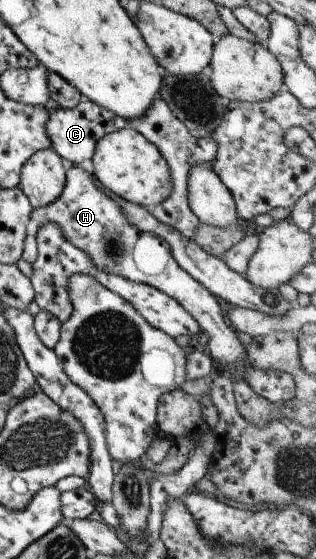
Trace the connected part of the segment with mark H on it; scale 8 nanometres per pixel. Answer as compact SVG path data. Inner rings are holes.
M67 165L66 185L61 196L51 205L33 209L32 218L28 220L26 226L22 254L23 260L29 264L33 264L38 257L36 235L40 226L45 223L61 229L68 241L89 254L98 269L124 276L133 282L151 285L180 302L207 337L206 353L223 368L240 373L259 398L268 405L279 407L295 398L294 378L279 369L256 369L246 361L246 346L237 336L236 329L226 323L226 306L177 264L165 239L155 233L144 233L129 224L121 207L96 188L88 166Z

